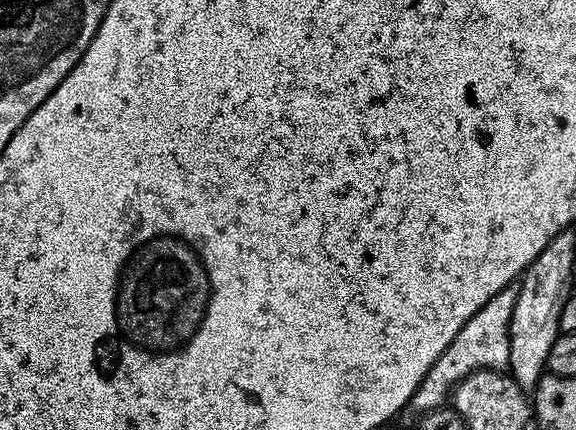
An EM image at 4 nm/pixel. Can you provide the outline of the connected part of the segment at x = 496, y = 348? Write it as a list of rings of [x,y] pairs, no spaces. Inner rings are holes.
[[[515,285],[498,291],[497,294],[492,295],[492,299],[478,313],[470,316],[470,320],[466,320],[464,327],[457,332],[454,340],[448,346],[448,351],[428,371],[427,385],[444,386],[447,382],[449,384],[455,383],[465,374],[471,374],[474,370],[503,371],[507,367],[510,356],[508,325],[510,324],[510,316],[514,312],[516,292]]]

